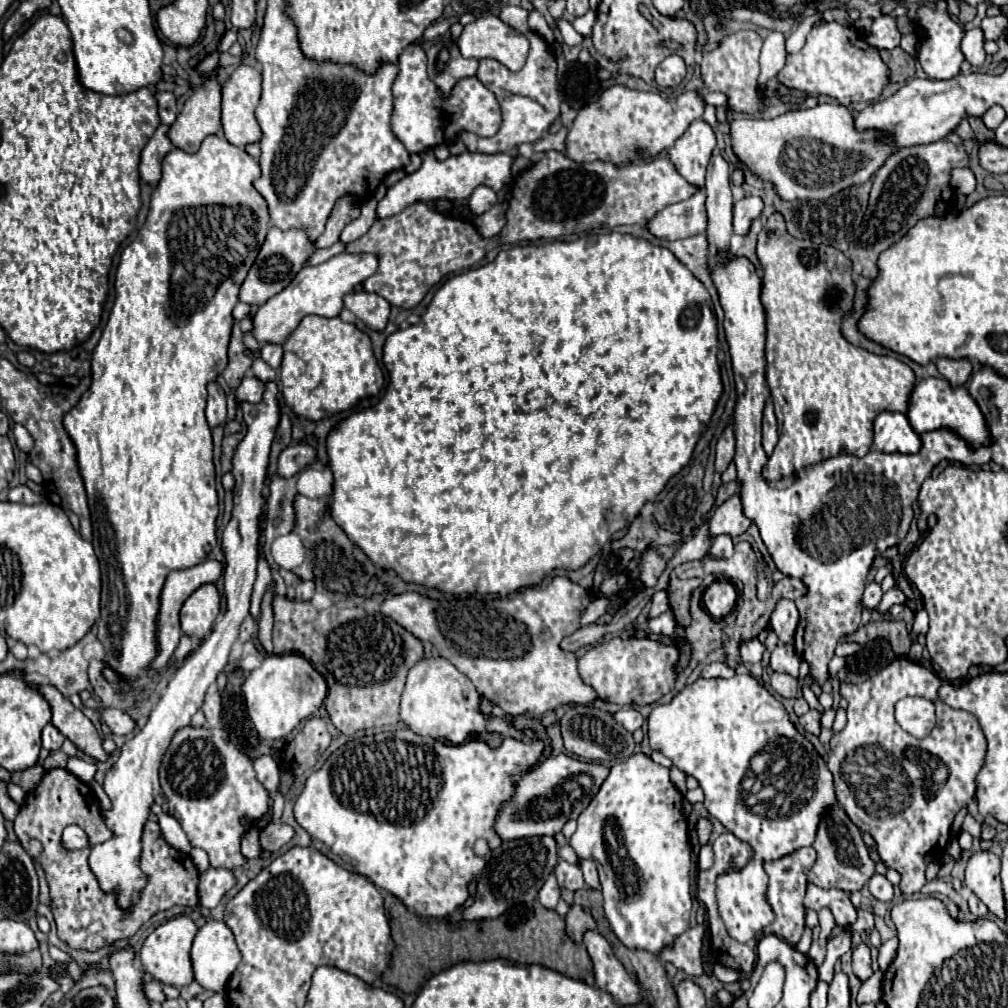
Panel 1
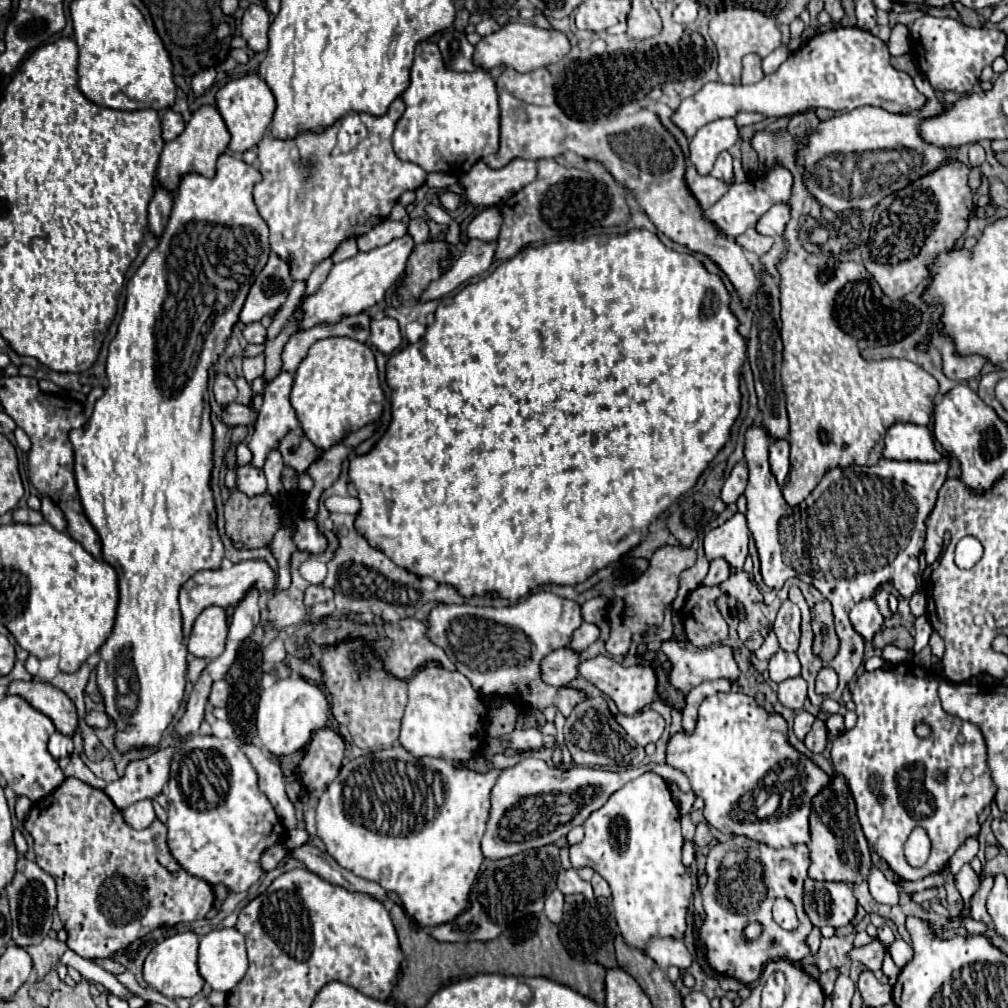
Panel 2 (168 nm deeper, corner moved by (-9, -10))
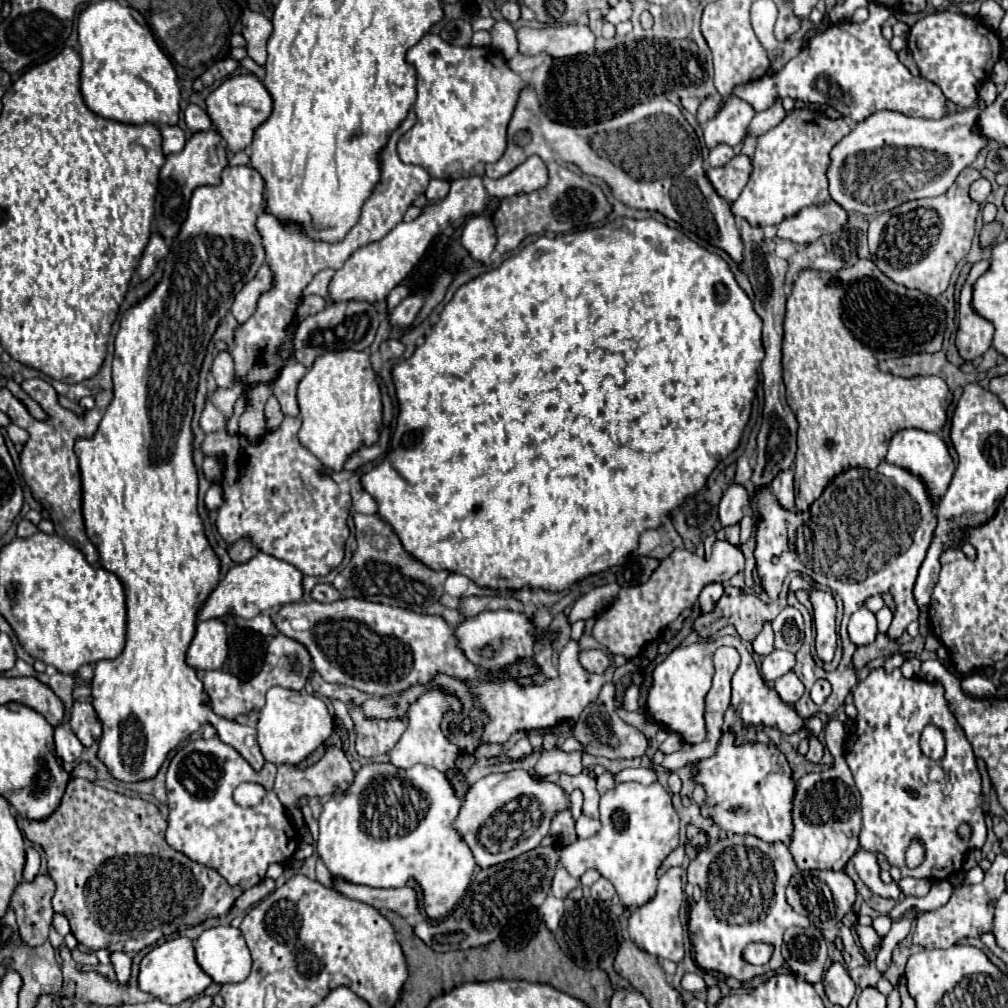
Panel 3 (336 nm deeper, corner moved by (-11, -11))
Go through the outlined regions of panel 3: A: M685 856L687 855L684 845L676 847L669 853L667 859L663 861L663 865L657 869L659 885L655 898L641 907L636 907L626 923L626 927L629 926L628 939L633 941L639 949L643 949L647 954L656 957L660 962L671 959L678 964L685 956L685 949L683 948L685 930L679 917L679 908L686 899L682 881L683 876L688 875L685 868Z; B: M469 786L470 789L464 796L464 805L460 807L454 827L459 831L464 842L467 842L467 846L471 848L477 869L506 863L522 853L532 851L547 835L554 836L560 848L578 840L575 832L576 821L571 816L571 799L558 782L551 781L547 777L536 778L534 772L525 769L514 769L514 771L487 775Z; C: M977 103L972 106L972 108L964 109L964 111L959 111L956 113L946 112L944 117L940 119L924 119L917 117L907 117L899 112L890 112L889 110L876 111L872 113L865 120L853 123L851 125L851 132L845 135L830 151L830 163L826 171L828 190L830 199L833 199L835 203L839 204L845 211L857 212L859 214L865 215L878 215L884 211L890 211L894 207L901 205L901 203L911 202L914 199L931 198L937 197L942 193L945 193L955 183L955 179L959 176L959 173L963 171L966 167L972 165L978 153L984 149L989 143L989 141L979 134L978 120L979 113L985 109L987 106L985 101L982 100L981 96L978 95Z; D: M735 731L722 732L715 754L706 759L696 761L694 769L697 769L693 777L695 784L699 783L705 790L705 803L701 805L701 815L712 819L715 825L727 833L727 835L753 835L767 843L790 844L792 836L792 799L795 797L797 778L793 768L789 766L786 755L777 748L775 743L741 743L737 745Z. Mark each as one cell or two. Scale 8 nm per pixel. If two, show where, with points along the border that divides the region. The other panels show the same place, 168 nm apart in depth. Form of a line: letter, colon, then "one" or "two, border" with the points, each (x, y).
A: two, border (684, 865), (671, 866), (659, 879)
B: two, border (570, 810), (560, 811), (551, 820), (549, 834)
C: one
D: one

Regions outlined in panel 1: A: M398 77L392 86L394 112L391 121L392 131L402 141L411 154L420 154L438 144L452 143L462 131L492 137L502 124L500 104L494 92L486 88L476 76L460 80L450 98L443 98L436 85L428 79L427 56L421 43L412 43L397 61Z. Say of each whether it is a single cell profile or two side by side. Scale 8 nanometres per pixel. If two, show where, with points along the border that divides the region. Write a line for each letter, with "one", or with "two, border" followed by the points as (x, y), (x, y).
A: one

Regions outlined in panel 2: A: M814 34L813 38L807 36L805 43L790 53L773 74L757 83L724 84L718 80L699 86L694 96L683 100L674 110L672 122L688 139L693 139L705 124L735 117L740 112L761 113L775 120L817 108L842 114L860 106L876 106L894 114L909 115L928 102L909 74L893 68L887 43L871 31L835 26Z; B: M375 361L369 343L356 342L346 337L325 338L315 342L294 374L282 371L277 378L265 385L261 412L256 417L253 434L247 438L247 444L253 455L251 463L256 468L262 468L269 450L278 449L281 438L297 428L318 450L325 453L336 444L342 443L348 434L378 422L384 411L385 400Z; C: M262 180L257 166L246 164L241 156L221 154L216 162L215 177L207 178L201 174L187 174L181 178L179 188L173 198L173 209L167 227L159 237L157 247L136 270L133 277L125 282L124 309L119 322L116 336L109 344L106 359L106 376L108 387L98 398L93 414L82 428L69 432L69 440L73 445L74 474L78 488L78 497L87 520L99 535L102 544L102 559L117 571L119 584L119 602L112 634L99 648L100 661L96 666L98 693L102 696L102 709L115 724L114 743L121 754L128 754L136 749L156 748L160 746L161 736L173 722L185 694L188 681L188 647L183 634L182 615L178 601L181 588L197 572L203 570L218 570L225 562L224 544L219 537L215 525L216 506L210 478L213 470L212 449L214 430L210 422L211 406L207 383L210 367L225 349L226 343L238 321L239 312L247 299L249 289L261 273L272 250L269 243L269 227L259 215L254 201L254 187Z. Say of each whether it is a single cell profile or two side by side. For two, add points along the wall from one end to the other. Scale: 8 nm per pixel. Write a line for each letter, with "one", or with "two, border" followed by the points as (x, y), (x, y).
A: one
B: two, border (294, 374), (289, 401), (295, 412), (299, 427)
C: one

